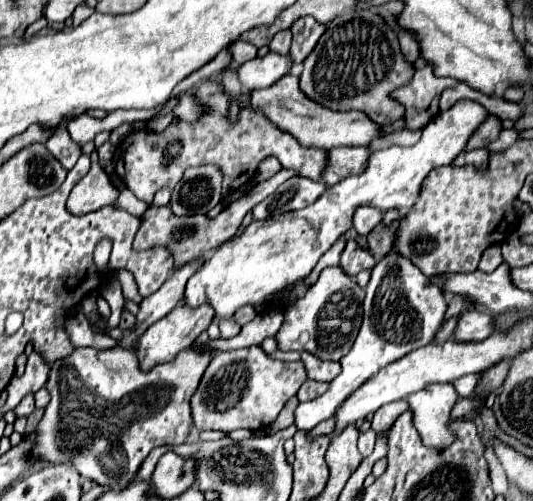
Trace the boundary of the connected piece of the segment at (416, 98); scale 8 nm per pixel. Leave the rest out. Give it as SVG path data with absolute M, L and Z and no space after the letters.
M433 67L417 69L411 83L393 91L393 97L405 105L405 121L409 129L427 125L439 113L439 95L443 89L459 83L457 79L441 79Z

